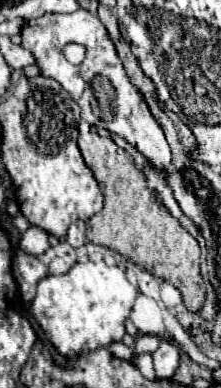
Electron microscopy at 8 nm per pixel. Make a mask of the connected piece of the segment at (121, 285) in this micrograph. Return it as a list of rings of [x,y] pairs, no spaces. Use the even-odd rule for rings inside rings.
[[[86,260],[76,262],[66,274],[46,276],[38,284],[32,314],[48,334],[54,348],[64,358],[70,358],[72,354],[90,352],[108,346],[110,342],[120,342],[126,334],[124,322],[130,316],[138,294],[138,288],[130,284],[120,266],[108,266],[104,260]]]

